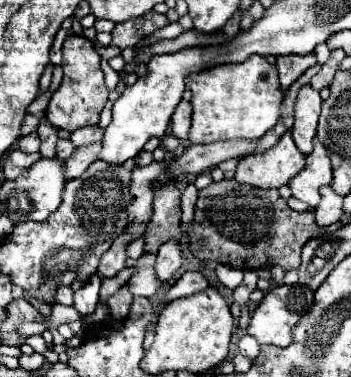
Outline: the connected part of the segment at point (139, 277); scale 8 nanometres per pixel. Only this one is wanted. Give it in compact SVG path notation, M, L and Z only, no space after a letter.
M144 254L138 264L136 264L136 272L132 274L128 286L130 286L130 292L134 296L146 296L146 298L152 298L156 296L162 288L164 288L164 282L156 276L156 270L154 270L154 262L156 262L156 256L154 254Z

